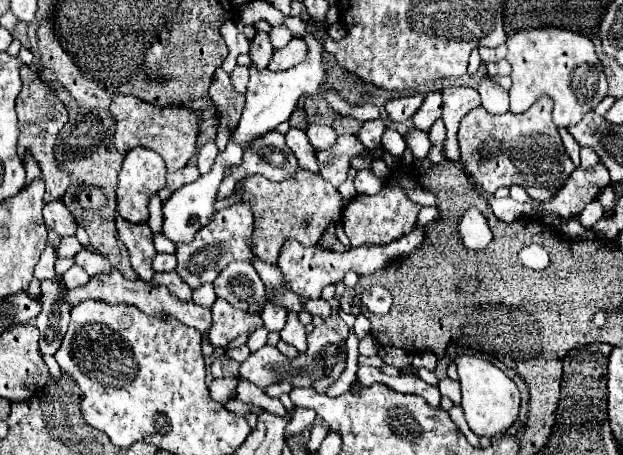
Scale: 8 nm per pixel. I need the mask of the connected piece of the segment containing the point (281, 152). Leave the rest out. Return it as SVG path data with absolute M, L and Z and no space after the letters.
M268 132L264 134L264 138L256 140L248 152L244 154L242 166L234 168L232 176L234 182L246 178L246 176L254 176L254 174L262 174L268 180L288 180L298 172L298 160L294 156L294 152L286 146L284 136L278 132Z

